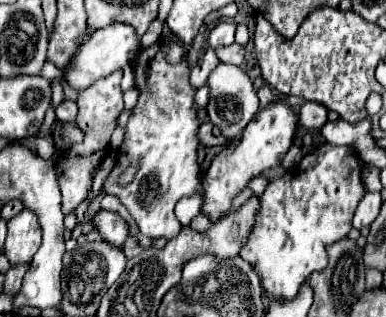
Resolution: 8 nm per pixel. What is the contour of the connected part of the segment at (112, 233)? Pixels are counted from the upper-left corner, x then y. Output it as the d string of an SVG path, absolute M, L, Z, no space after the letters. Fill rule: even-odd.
M99 211L95 215L97 231L115 247L121 247L129 239L129 225L119 213L111 211Z

